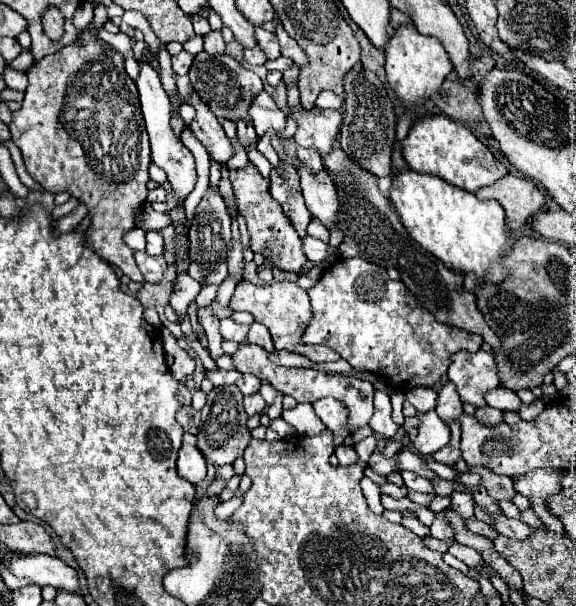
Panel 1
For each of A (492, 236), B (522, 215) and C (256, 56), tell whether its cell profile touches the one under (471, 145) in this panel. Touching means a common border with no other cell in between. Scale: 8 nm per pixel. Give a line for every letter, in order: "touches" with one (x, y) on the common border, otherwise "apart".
A: touches (440, 177)
B: touches (491, 184)
C: apart

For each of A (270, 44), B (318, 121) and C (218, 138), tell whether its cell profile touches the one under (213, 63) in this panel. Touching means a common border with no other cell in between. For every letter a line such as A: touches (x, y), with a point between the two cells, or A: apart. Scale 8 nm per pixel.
A: apart
B: apart
C: touches (207, 105)

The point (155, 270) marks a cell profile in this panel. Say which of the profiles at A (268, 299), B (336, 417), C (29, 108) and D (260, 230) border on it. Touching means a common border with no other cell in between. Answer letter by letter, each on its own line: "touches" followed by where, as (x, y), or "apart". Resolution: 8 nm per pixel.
A: apart
B: apart
C: touches (137, 266)
D: apart

